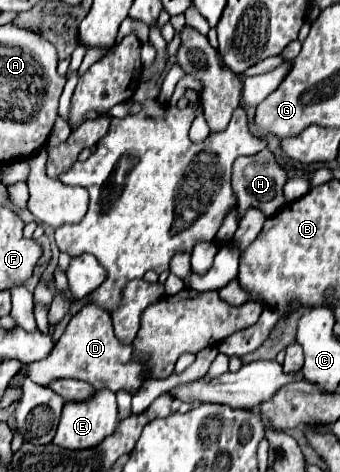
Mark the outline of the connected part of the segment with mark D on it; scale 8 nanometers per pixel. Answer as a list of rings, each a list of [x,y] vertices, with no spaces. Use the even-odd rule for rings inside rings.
[[[90,303],[70,319],[54,351],[46,359],[26,365],[26,377],[30,377],[34,383],[42,387],[48,387],[56,379],[78,379],[78,381],[90,383],[94,389],[106,387],[116,393],[126,391],[134,395],[142,387],[142,383],[148,379],[146,361],[148,357],[144,359],[136,355],[132,345],[124,345],[114,337],[110,313]]]

